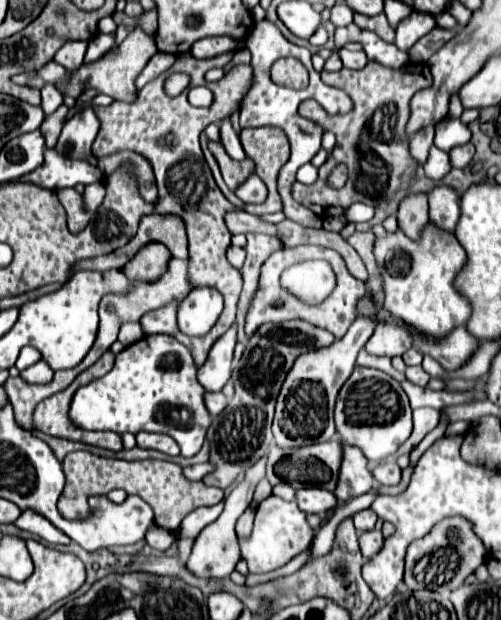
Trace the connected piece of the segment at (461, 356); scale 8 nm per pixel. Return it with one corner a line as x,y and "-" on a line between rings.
465,327
453,329
439,343
425,341
417,333
413,333
413,341
415,341
415,347
421,353
427,353
433,359
437,359
445,371
457,371
457,369
461,369
463,365
467,365
471,361
473,353
479,349
479,341

